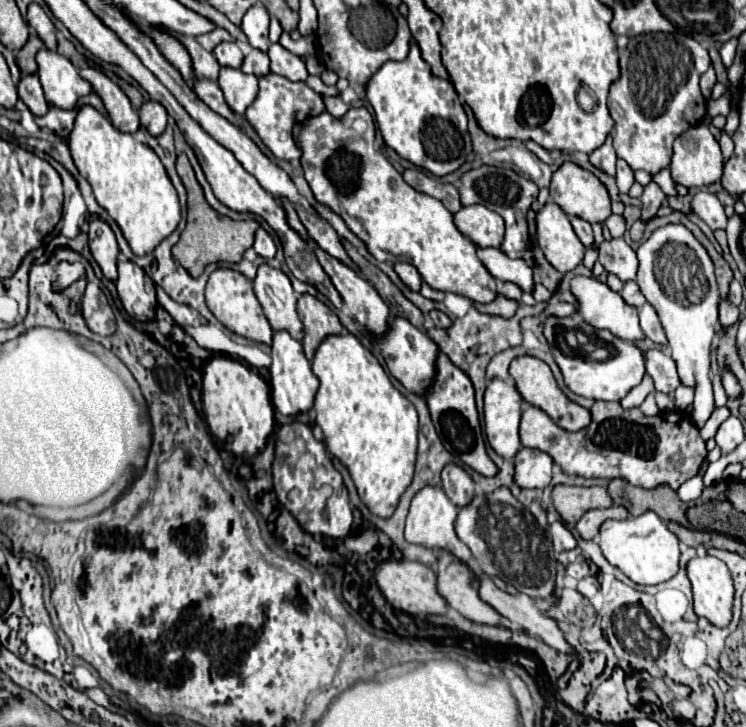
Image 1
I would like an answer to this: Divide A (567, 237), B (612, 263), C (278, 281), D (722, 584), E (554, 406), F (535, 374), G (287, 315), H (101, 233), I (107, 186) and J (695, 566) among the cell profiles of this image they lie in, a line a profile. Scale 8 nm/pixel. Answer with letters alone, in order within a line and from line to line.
A
B
C G
D J
E F
H
I

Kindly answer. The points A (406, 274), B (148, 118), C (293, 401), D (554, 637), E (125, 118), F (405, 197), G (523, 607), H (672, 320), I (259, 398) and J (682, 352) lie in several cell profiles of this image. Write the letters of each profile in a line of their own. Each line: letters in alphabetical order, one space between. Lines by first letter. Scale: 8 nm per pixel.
A
B
C
D G
E
F
H J
I

